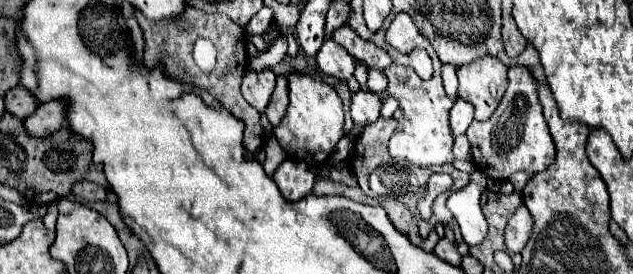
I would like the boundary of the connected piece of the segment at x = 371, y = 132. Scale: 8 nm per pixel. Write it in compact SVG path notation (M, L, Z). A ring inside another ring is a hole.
M391 117L388 119L378 118L374 124L364 128L364 134L356 140L354 152L352 154L352 170L358 176L358 184L364 190L364 194L378 198L378 194L374 194L368 186L368 178L370 174L384 164L392 164L392 156L388 152L388 143L395 132L398 120Z

